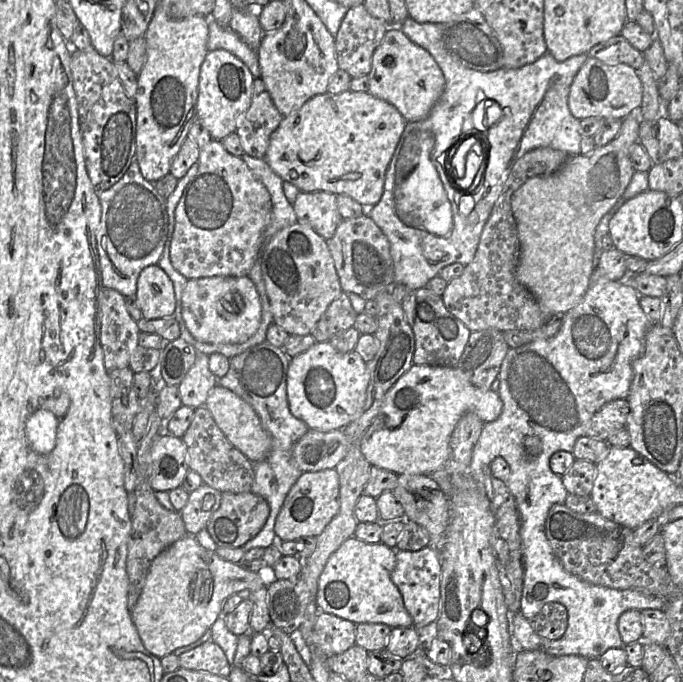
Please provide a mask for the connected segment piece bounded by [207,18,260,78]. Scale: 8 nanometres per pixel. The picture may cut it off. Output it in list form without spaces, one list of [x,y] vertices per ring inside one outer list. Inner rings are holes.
[[[208,18],[208,28],[208,51],[216,49],[229,51],[248,67],[254,78],[260,78],[257,50],[249,47],[230,28],[220,26],[212,18]]]

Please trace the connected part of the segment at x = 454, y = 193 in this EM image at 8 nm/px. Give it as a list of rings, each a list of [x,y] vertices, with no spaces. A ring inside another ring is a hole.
[[[408,17],[401,25],[391,25],[391,26],[399,27],[413,43],[427,50],[434,58],[440,69],[442,70],[445,78],[445,88],[443,90],[443,93],[441,94],[439,100],[432,108],[429,115],[425,119],[420,121],[407,122],[406,127],[401,135],[399,143],[396,147],[396,150],[392,156],[392,159],[386,171],[383,195],[380,201],[374,207],[369,207],[366,209],[366,214],[369,215],[374,220],[374,222],[380,227],[380,229],[383,231],[383,233],[386,235],[386,237],[389,240],[390,251],[394,261],[395,282],[398,284],[403,284],[407,286],[411,291],[413,291],[420,288],[424,288],[430,279],[434,278],[435,276],[438,276],[438,273],[442,268],[451,265],[453,263],[460,263],[466,266],[473,260],[478,248],[481,233],[486,224],[486,221],[488,220],[488,217],[490,216],[493,206],[496,203],[502,191],[504,183],[508,178],[513,165],[523,155],[525,155],[527,152],[531,150],[541,147],[550,147],[553,149],[561,150],[567,153],[568,155],[578,155],[581,153],[581,139],[582,139],[581,124],[580,124],[580,120],[575,118],[570,112],[569,93],[575,76],[577,75],[582,65],[588,60],[588,54],[576,55],[570,57],[569,59],[563,62],[559,62],[549,52],[547,52],[534,63],[523,66],[521,68],[516,68],[516,69],[502,68],[491,72],[480,72],[463,66],[459,62],[455,61],[443,49],[442,41],[441,41],[441,24],[418,23],[417,21],[413,20],[411,17]],[[484,99],[495,101],[500,105],[500,107],[503,110],[502,118],[492,127],[488,126],[488,119],[484,111],[484,105],[485,105]],[[478,140],[482,140],[482,141],[484,140],[485,142],[488,143],[484,154],[485,156],[488,153],[489,154],[486,160],[485,170],[480,176],[481,179],[478,181],[477,187],[470,189],[469,186],[464,186],[464,184],[460,184],[458,182],[459,180],[458,178],[450,179],[450,173],[454,173],[452,167],[452,157],[455,153],[454,147],[457,144],[458,147],[460,147],[462,145],[467,145],[468,142],[470,143],[471,141],[478,141]],[[470,214],[478,215],[478,220],[475,224],[468,223],[468,217]]]

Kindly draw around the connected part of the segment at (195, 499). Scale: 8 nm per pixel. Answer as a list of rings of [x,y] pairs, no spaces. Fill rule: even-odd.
[[[204,483],[189,493],[186,505],[179,512],[187,535],[194,536],[206,529],[210,517],[220,507],[221,495],[221,492]]]

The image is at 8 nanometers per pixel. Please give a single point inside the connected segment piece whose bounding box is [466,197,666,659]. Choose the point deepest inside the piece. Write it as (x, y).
(550, 388)

